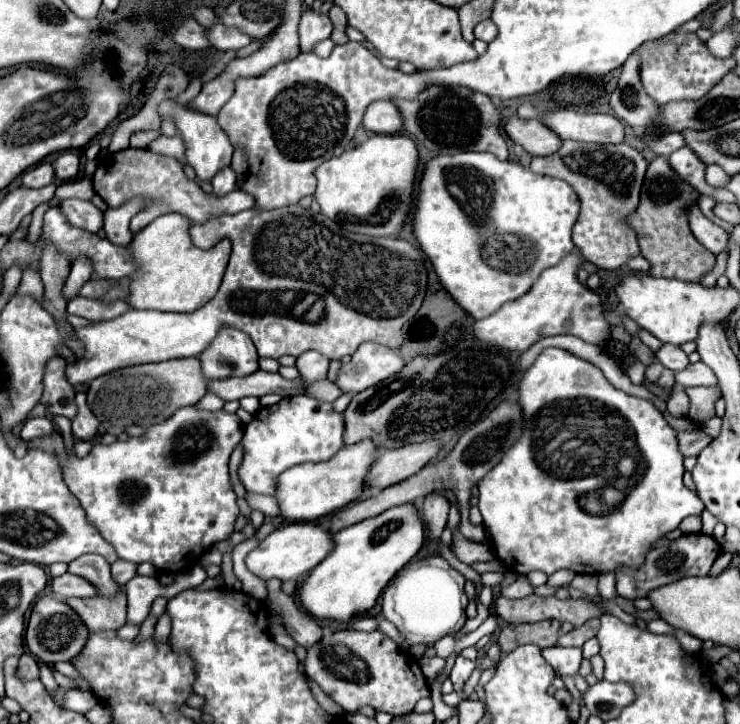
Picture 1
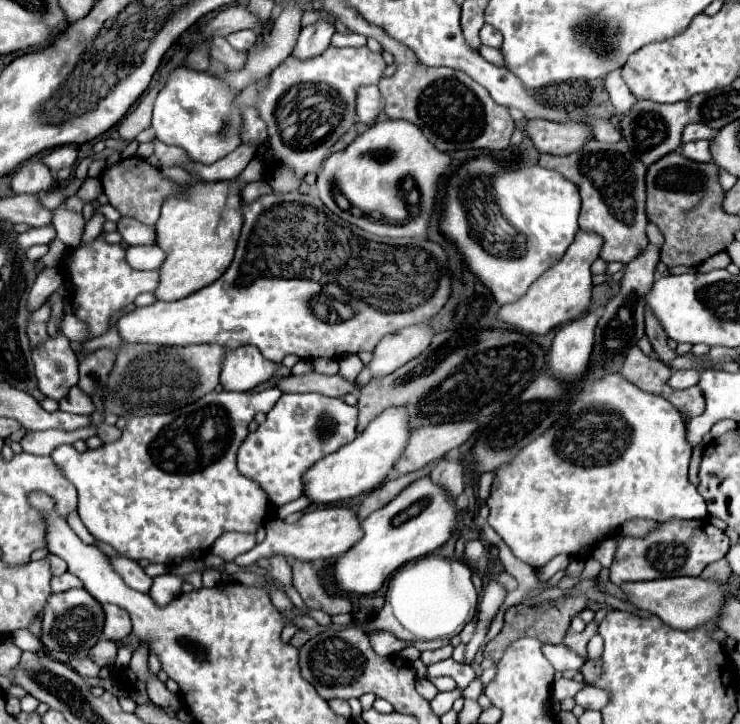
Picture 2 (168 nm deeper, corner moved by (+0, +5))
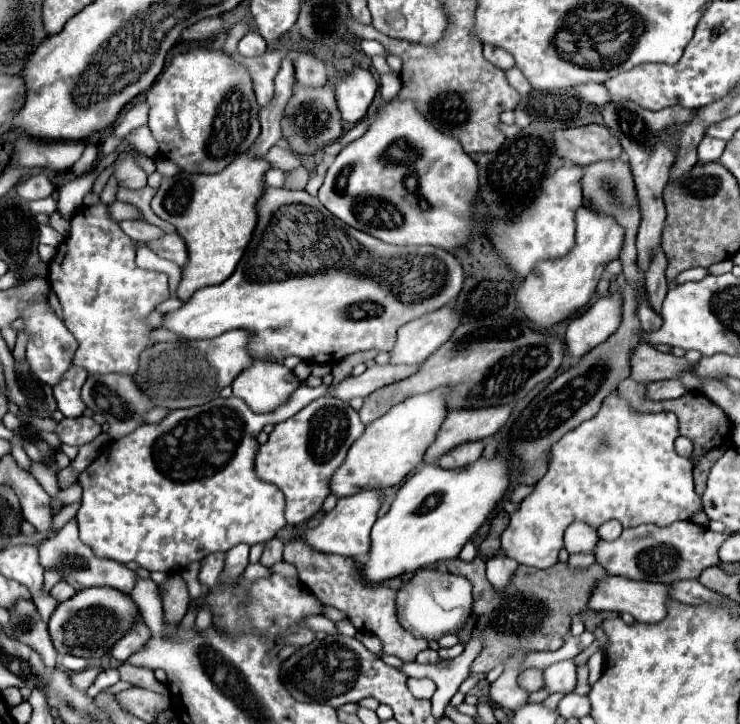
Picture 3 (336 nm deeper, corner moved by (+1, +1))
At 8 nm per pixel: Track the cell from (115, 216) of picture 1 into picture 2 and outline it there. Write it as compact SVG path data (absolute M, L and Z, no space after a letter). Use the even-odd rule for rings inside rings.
M121 218L117 224L117 230L123 236L123 242L127 242L129 246L139 246L139 244L149 244L155 246L157 244L157 234L151 226L145 226L133 218Z

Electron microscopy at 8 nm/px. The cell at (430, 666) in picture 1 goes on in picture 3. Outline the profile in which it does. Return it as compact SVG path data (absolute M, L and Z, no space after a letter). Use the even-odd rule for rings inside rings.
M426 648L426 650L422 650L418 656L416 656L416 660L420 662L420 664L442 664L442 662L446 662L446 660L442 660L440 656L438 656L438 652L434 652L432 648Z

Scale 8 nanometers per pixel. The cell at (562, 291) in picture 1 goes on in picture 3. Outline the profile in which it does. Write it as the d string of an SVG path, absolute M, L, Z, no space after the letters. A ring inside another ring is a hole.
M582 206L576 214L576 246L570 254L566 254L566 258L538 262L534 274L530 274L530 278L526 278L526 282L518 288L516 306L524 318L536 328L550 328L588 306L604 266L618 258L622 238L624 230L610 216L602 216Z

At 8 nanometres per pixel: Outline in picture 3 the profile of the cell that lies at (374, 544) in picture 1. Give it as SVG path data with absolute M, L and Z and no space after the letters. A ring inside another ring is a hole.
M480 458L480 462L474 462L474 466L468 466L462 470L442 470L438 464L422 466L422 470L414 472L400 486L388 514L374 522L372 552L368 552L368 560L360 564L362 578L366 582L380 584L382 580L390 580L406 572L416 572L434 562L458 556L462 546L488 520L496 502L504 496L506 488L508 488L508 466L500 458L492 458L490 462Z

